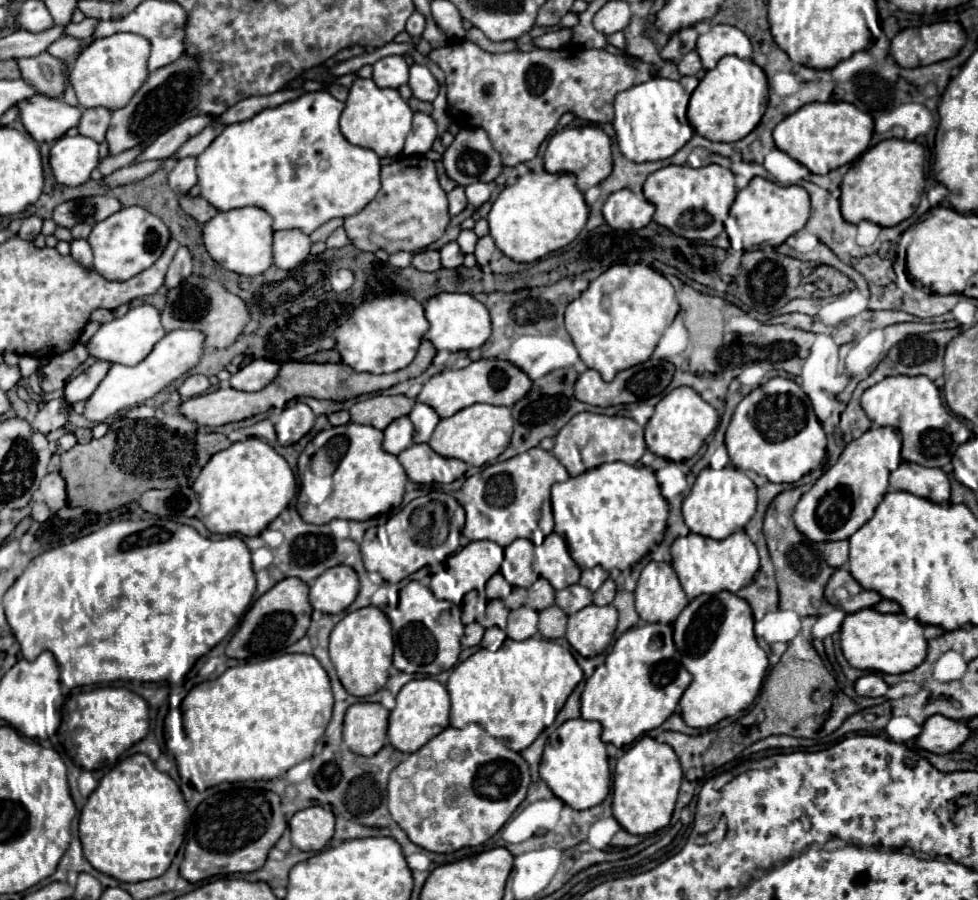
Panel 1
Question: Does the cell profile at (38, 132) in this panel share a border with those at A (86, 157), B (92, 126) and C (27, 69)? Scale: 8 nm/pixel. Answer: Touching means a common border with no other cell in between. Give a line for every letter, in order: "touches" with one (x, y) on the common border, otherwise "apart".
A: touches (58, 138)
B: touches (80, 117)
C: touches (48, 97)

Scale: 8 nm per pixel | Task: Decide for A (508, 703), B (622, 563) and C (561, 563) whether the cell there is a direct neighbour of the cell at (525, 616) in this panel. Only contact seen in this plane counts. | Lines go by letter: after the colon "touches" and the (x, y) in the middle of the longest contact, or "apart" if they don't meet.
A: touches (522, 639)
B: apart
C: apart

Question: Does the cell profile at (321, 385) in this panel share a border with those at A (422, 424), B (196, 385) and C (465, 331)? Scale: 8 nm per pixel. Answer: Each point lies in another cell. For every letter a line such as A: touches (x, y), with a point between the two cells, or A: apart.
A: apart
B: touches (195, 395)
C: touches (431, 343)

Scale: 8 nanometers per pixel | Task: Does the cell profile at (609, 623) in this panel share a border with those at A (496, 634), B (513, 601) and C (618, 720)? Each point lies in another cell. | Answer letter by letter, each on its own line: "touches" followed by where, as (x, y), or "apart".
A: apart
B: apart
C: touches (610, 644)

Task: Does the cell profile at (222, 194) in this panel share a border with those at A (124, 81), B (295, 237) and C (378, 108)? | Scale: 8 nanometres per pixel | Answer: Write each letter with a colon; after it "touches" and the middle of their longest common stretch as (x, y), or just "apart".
A: apart
B: touches (293, 227)
C: touches (350, 141)

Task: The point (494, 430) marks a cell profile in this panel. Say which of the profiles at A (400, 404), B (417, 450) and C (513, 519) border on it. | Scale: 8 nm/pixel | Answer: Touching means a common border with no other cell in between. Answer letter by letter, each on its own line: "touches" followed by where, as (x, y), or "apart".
A: apart
B: touches (447, 457)
C: touches (490, 462)

